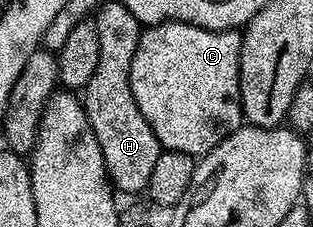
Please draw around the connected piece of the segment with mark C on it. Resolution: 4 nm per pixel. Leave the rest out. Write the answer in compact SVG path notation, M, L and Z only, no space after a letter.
M168 22L165 24L153 24L144 27L139 34L137 42L137 54L133 54L133 66L129 70L129 82L133 90L133 98L137 102L137 110L145 116L145 122L157 134L160 149L169 152L184 152L196 158L202 158L207 152L212 152L229 134L233 134L239 128L244 127L243 107L239 97L239 55L243 49L243 32L239 30L224 30L215 32L209 27L200 26L199 24L177 24Z

